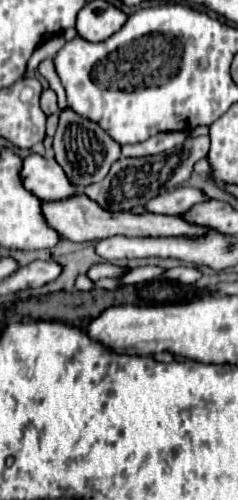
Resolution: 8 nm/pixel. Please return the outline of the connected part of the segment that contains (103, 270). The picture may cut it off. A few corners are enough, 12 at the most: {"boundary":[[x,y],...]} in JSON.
{"boundary":[[98,263],[88,271],[90,279],[112,277],[116,279],[126,271],[118,265]]}

